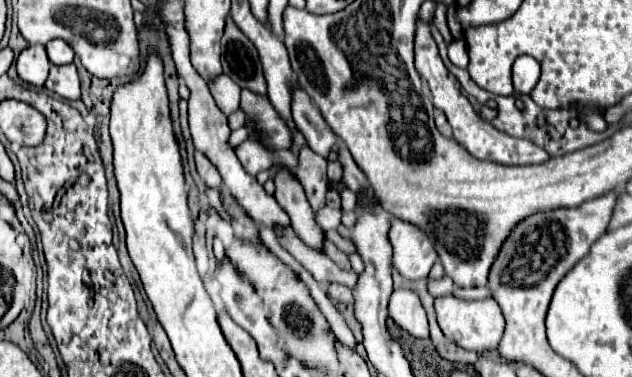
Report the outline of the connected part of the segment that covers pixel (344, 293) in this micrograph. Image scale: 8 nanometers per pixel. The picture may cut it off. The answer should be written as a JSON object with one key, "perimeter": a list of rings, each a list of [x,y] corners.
{"perimeter":[[[329,284],[327,286],[327,296],[333,300],[333,304],[343,304],[343,302],[351,302],[353,292],[341,284]]]}

